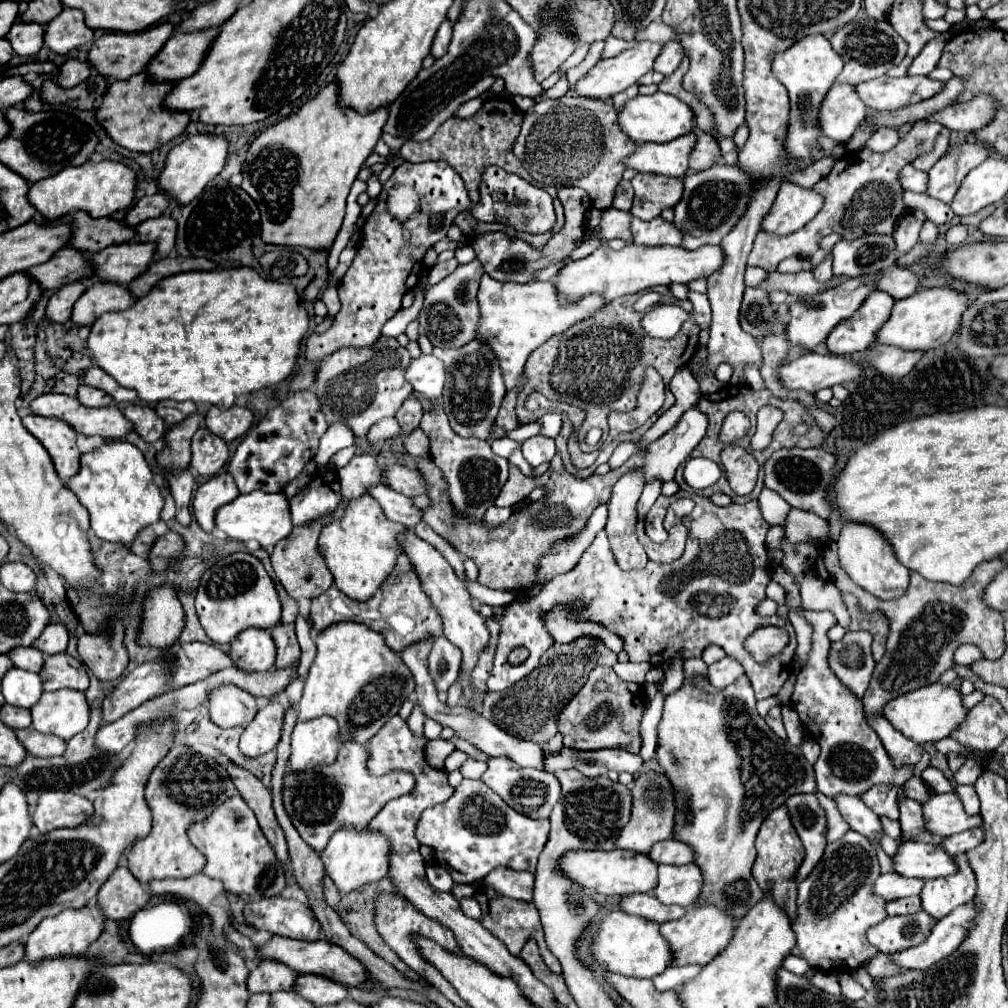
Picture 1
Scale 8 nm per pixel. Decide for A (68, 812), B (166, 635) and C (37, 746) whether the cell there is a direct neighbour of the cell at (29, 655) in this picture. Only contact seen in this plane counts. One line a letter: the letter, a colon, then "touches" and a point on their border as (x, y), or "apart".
A: apart
B: apart
C: apart

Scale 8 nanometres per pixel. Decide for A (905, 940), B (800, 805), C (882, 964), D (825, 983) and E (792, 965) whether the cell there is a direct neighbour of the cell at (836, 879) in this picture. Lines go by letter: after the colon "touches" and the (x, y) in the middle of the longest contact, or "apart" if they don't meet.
A: touches (867, 938)
B: touches (816, 864)
C: touches (870, 958)
D: touches (827, 970)
E: touches (803, 958)

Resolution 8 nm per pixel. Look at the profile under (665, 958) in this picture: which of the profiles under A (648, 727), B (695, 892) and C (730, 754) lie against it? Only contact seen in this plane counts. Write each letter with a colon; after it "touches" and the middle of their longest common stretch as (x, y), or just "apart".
A: apart
B: apart
C: apart

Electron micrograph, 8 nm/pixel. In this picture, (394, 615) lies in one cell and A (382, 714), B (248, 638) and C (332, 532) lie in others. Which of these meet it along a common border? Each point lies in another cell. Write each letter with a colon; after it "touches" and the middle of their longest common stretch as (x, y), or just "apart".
A: touches (366, 626)
B: apart
C: touches (376, 591)

